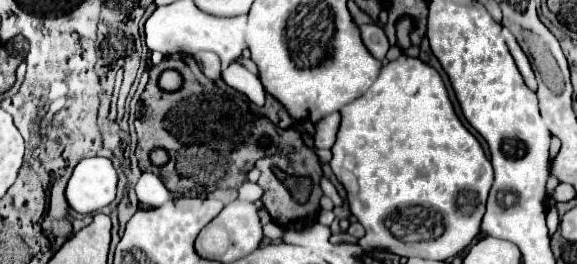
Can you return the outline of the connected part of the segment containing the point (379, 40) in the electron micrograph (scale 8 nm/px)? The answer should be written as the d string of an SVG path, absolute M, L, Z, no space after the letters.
M361 25L359 31L361 31L361 41L363 41L363 45L367 47L367 51L369 51L375 59L383 61L387 49L389 49L389 41L387 41L383 29L377 27L377 25Z

